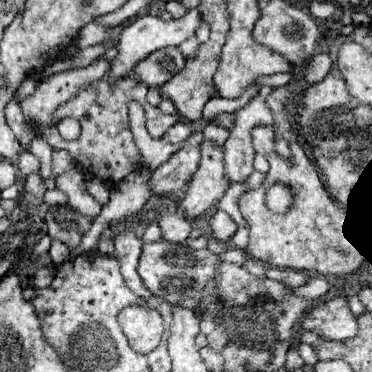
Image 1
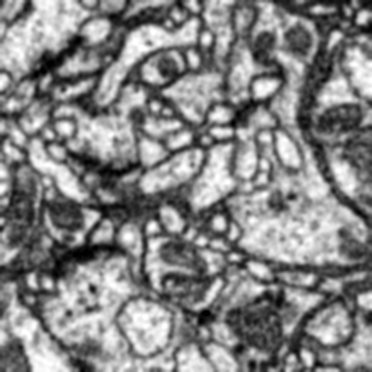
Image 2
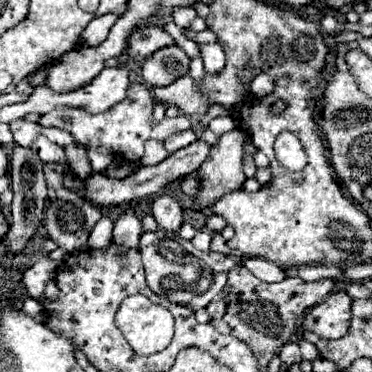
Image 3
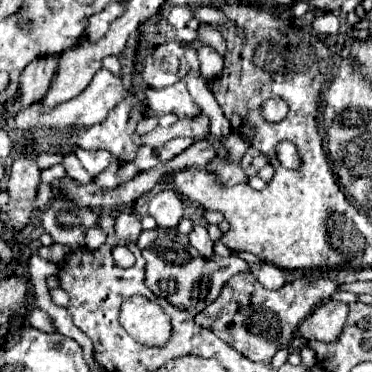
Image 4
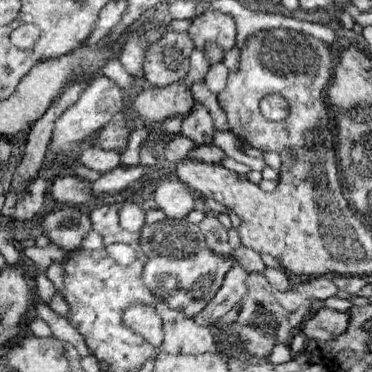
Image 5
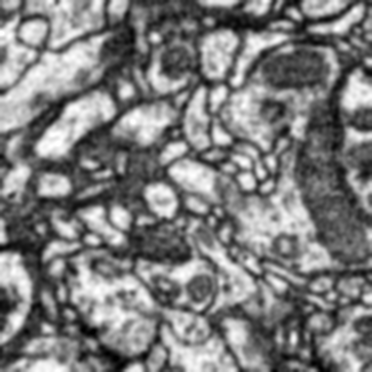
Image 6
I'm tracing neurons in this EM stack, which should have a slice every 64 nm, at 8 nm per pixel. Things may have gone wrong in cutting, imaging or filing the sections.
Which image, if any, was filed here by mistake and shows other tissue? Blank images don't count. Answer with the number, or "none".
none

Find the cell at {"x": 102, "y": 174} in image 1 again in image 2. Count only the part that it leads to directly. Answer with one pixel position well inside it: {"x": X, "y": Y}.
{"x": 110, "y": 138}

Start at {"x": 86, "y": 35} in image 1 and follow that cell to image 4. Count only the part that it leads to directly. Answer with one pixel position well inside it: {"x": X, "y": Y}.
{"x": 99, "y": 23}

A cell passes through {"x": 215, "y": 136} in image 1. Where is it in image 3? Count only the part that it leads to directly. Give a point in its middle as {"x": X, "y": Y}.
{"x": 221, "y": 125}

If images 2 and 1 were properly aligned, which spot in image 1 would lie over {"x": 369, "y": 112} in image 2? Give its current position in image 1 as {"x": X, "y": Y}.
{"x": 368, "y": 114}

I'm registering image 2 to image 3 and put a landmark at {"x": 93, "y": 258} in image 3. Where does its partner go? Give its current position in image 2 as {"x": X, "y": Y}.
{"x": 94, "y": 257}

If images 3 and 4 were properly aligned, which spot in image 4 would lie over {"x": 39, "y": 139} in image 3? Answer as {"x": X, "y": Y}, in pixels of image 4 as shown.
{"x": 39, "y": 152}

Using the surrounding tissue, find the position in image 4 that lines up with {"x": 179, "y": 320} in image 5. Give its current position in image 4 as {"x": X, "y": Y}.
{"x": 182, "y": 321}

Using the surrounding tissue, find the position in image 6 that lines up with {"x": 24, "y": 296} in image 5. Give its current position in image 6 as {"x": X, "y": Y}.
{"x": 24, "y": 291}

